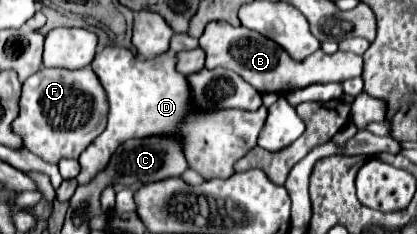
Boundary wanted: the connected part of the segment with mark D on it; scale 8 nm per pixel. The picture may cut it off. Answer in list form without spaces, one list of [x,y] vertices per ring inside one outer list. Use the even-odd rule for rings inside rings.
[[[106,46],[96,54],[90,66],[108,94],[110,114],[106,130],[80,156],[82,170],[76,176],[78,186],[88,184],[102,172],[120,144],[148,136],[178,136],[188,168],[196,170],[204,180],[230,178],[234,164],[256,146],[266,122],[266,106],[260,106],[256,112],[238,108],[198,112],[190,102],[192,96],[186,76],[176,70],[176,56],[160,54],[152,60],[144,60],[122,46]]]

